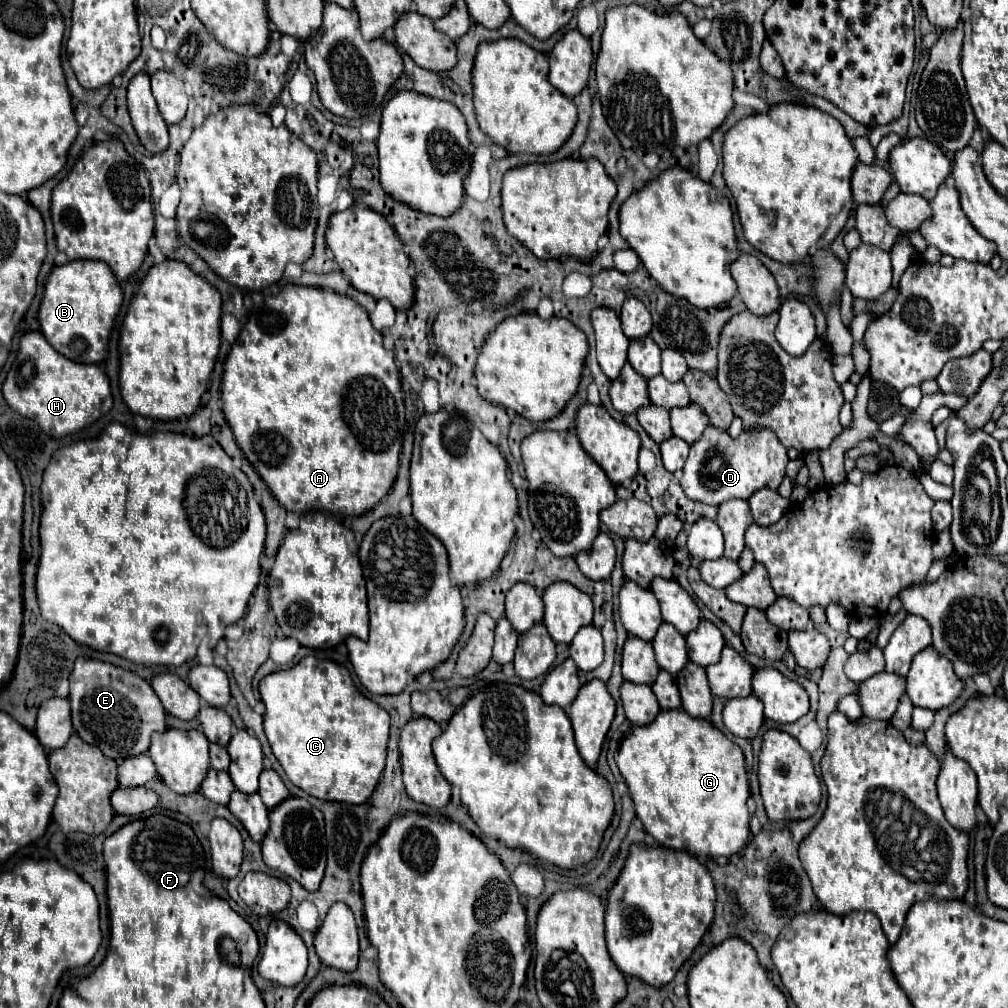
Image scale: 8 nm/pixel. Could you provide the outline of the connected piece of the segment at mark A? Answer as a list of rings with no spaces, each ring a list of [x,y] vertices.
[[[286,285],[278,295],[264,299],[264,303],[252,313],[238,339],[234,341],[228,359],[224,363],[222,375],[222,401],[224,401],[224,417],[236,437],[238,447],[244,451],[246,459],[258,471],[258,475],[268,485],[270,493],[286,511],[306,513],[310,509],[326,511],[326,513],[342,513],[342,515],[362,515],[370,511],[380,499],[388,493],[394,483],[398,471],[398,459],[402,451],[402,433],[406,431],[404,423],[404,403],[400,397],[400,375],[394,363],[394,353],[384,347],[382,333],[372,327],[372,321],[362,305],[352,301],[346,295],[318,289],[318,287],[302,287],[302,285]]]

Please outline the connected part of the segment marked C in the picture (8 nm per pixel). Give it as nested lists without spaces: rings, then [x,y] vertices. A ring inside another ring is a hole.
[[[304,657],[290,669],[268,673],[260,681],[260,697],[266,705],[264,733],[270,741],[272,753],[296,787],[324,801],[360,805],[370,799],[386,761],[390,715],[376,701],[364,697],[356,689],[344,665],[328,659],[320,661],[316,657]]]

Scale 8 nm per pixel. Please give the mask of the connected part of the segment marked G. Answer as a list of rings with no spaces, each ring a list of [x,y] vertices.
[[[682,709],[660,711],[658,717],[650,725],[642,725],[642,727],[632,727],[630,729],[630,733],[626,735],[626,739],[622,741],[622,745],[620,745],[618,753],[616,753],[616,763],[618,763],[618,769],[620,769],[626,785],[628,785],[628,791],[630,791],[630,797],[634,801],[634,809],[636,809],[638,819],[642,821],[646,833],[652,835],[662,847],[668,847],[668,849],[674,849],[674,851],[684,851],[684,853],[690,853],[690,855],[694,855],[698,859],[716,859],[716,857],[732,857],[732,855],[738,855],[742,851],[742,847],[746,845],[748,835],[750,835],[750,811],[746,807],[746,801],[750,797],[750,791],[748,791],[748,777],[746,777],[744,753],[742,753],[742,749],[736,743],[732,743],[710,721],[690,717]]]

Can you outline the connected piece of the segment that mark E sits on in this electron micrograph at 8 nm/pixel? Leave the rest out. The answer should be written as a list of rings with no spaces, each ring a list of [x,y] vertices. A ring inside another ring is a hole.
[[[78,657],[70,675],[70,695],[74,731],[90,745],[96,745],[114,761],[134,757],[150,747],[150,735],[166,729],[166,711],[150,683],[132,671]]]

